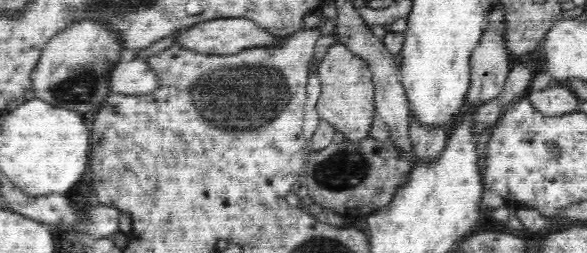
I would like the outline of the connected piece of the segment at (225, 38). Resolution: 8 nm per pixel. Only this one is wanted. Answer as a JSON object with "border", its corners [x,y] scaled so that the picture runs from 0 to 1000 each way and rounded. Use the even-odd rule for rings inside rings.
{"border":[[[376,71],[308,115],[298,166],[305,170],[312,194],[349,213],[385,217],[404,213],[411,198],[431,186],[455,186],[462,182],[462,174],[472,178],[486,166],[487,154],[455,130],[451,115],[438,99],[438,87],[424,71]]]}

